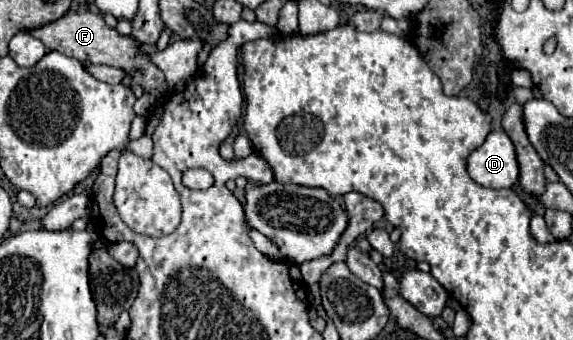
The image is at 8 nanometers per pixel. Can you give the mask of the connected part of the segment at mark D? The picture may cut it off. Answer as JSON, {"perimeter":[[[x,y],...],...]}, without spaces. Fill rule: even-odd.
{"perimeter":[[[499,130],[467,156],[467,172],[479,186],[513,188],[519,178],[515,146],[509,136]]]}

